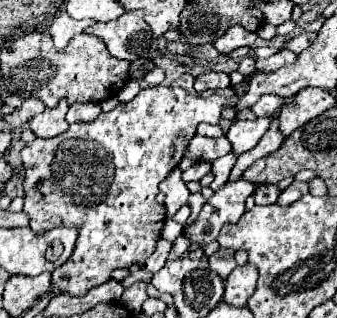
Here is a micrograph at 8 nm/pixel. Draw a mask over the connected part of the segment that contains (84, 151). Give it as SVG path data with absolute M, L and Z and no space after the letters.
M252 74L244 76L240 84L232 86L234 96L230 98L222 98L218 94L200 98L176 86L150 86L140 90L138 96L134 96L130 102L118 104L112 112L106 112L92 122L70 124L68 132L48 140L36 138L22 148L26 192L24 212L30 216L30 228L34 232L42 232L56 226L74 226L80 232L72 256L52 272L52 284L58 290L86 294L86 290L110 280L112 270L140 264L154 252L166 218L166 208L156 202L156 194L160 192L158 184L180 164L188 142L196 134L198 124L218 124L224 108L238 108L240 98L248 90L250 78Z

